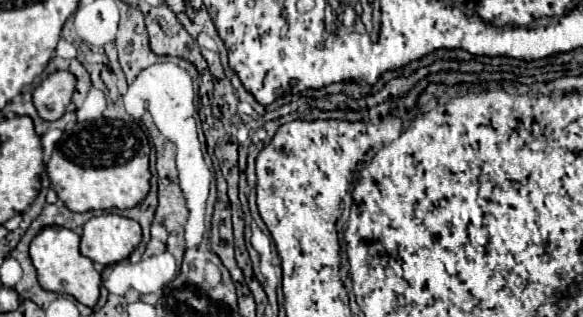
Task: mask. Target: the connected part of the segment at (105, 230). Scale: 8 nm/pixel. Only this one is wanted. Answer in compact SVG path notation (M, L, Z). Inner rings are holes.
M105 213L91 217L83 225L81 255L101 265L113 265L127 259L139 241L139 223L115 213Z

